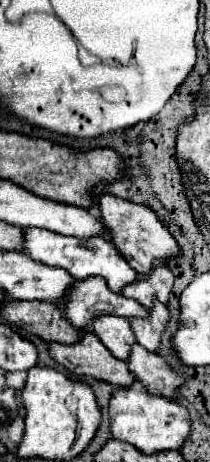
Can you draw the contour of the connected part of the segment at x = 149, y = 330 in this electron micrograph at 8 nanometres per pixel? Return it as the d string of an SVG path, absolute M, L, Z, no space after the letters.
M154 299L154 305L150 307L148 317L128 319L128 321L130 321L130 327L136 335L136 341L146 349L156 351L158 345L160 345L160 335L166 329L166 323L168 323L168 309L166 309L164 303Z

